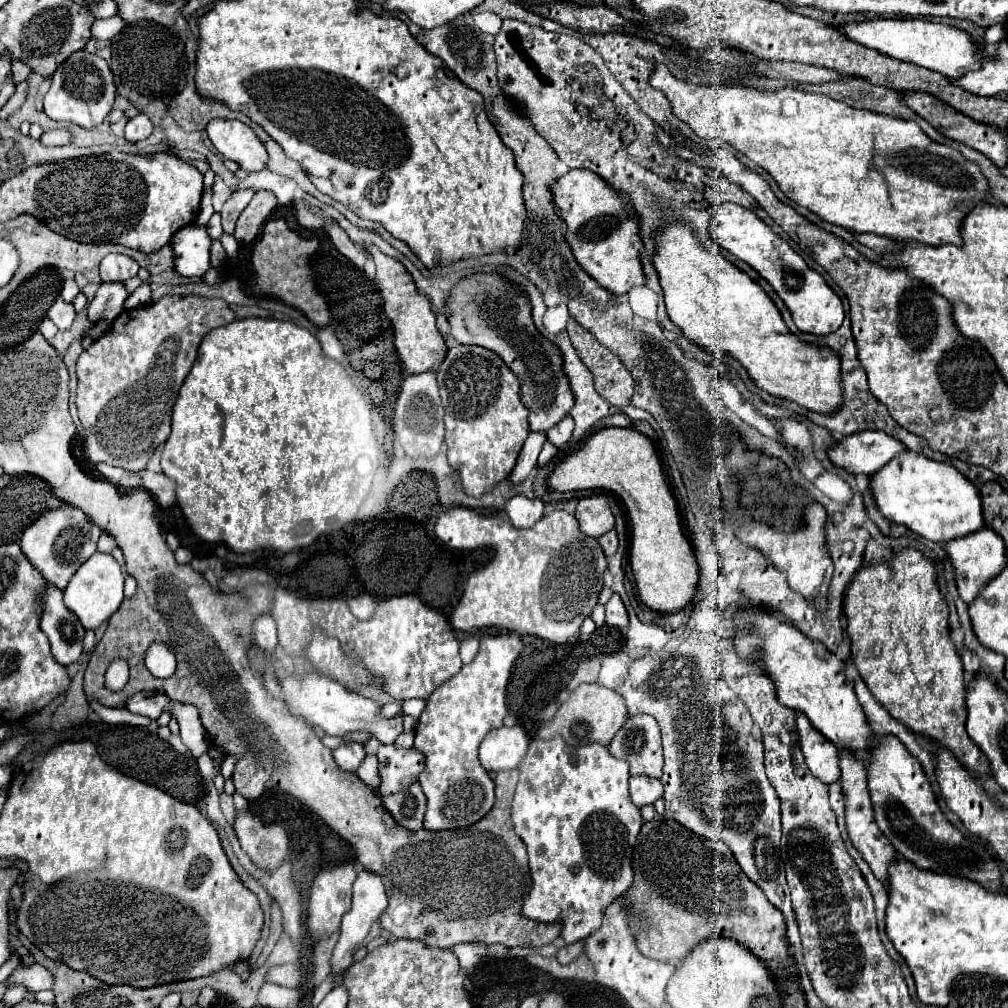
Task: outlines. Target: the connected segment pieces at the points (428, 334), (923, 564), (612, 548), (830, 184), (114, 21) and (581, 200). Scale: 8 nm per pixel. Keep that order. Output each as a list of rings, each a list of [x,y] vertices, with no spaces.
[[[376,246],[368,248],[370,256],[376,262],[376,278],[378,278],[378,288],[384,298],[384,314],[390,318],[392,328],[394,328],[394,346],[396,354],[408,374],[420,374],[420,372],[436,372],[440,368],[440,362],[446,358],[446,344],[444,338],[440,336],[436,328],[436,316],[432,314],[430,302],[424,294],[418,292],[416,284],[412,282],[412,276],[408,270],[396,260],[386,254],[382,254]]]
[[[906,548],[900,554],[894,554],[884,564],[870,564],[856,572],[852,578],[846,598],[844,614],[848,618],[848,634],[852,638],[852,662],[858,668],[862,680],[874,694],[874,698],[906,728],[922,738],[930,738],[938,746],[950,750],[962,766],[968,766],[968,772],[976,778],[992,776],[988,770],[988,760],[982,750],[968,738],[964,730],[964,670],[956,646],[950,640],[948,630],[948,606],[944,596],[936,586],[934,562],[924,558],[920,552]]]
[[[610,530],[608,534],[602,534],[602,536],[598,538],[598,542],[600,542],[604,554],[610,558],[610,556],[616,552],[616,548],[618,548],[618,536],[616,536],[616,530]]]
[[[654,64],[650,84],[666,94],[672,112],[700,138],[724,140],[764,168],[780,190],[796,204],[812,210],[822,220],[856,232],[874,232],[892,240],[920,240],[932,246],[960,244],[960,224],[968,212],[964,200],[986,200],[988,182],[978,164],[966,160],[950,146],[930,140],[916,122],[872,114],[840,104],[826,94],[806,92],[794,86],[762,92],[736,84],[692,84],[676,78],[666,64]]]
[[[116,14],[112,18],[102,18],[102,20],[96,20],[92,24],[92,38],[94,40],[110,40],[114,38],[120,30],[124,28],[124,20]]]
[[[570,170],[552,184],[552,200],[556,212],[566,222],[566,242],[578,264],[604,288],[614,294],[626,294],[634,286],[644,284],[640,264],[642,240],[638,234],[638,218],[630,214],[630,206],[602,178],[590,170]]]

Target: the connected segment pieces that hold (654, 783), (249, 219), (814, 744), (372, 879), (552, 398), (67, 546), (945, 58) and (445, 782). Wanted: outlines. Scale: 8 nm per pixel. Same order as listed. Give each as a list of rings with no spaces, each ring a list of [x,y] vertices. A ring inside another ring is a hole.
[[[648,776],[630,778],[630,796],[638,808],[646,804],[654,804],[658,798],[662,798],[662,794],[664,794],[664,786],[660,780],[648,778]]]
[[[260,192],[252,198],[252,202],[246,206],[246,210],[240,214],[238,224],[236,224],[236,232],[234,238],[240,244],[248,244],[256,238],[258,230],[262,228],[262,224],[266,222],[268,214],[274,210],[276,206],[276,198],[270,192]]]
[[[798,712],[796,718],[798,724],[798,736],[800,736],[800,748],[804,752],[806,764],[810,768],[810,772],[822,780],[824,784],[832,784],[840,778],[840,754],[838,748],[824,738],[810,722],[806,714]]]
[[[360,870],[358,878],[354,882],[352,910],[348,914],[344,914],[344,918],[342,918],[342,934],[340,934],[340,940],[338,940],[338,944],[334,948],[334,954],[332,954],[332,966],[330,966],[332,976],[340,976],[352,964],[352,954],[354,954],[356,946],[362,942],[362,938],[368,934],[370,926],[386,910],[386,906],[388,906],[388,896],[386,896],[386,890],[384,890],[384,884],[382,884],[380,876],[376,876],[372,872],[366,872],[366,870]]]
[[[474,274],[462,280],[448,300],[452,338],[460,344],[478,344],[496,352],[520,380],[522,402],[530,410],[530,430],[548,432],[574,406],[574,396],[562,372],[558,348],[540,338],[532,316],[530,302],[524,294],[498,274]]]
[[[58,506],[56,510],[46,510],[42,518],[36,518],[36,522],[24,530],[20,548],[46,580],[64,590],[72,574],[96,552],[100,532],[102,530],[82,510],[72,506]]]
[[[842,16],[836,22],[836,28],[850,40],[874,48],[886,56],[914,62],[922,68],[940,72],[948,78],[960,78],[970,70],[978,70],[982,60],[978,58],[978,44],[962,30],[952,28],[948,24],[936,24],[928,20],[908,20],[908,18],[880,18],[880,16]]]
[[[518,634],[484,636],[476,658],[464,664],[454,678],[428,698],[414,740],[414,748],[426,756],[426,768],[418,776],[428,800],[424,828],[466,828],[484,818],[494,806],[494,780],[478,760],[478,746],[490,730],[502,726],[502,718],[506,716],[506,686],[522,648],[524,644]]]

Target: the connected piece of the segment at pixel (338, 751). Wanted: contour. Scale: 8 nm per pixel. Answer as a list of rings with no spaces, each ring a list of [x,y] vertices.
[[[344,742],[332,750],[332,756],[334,756],[336,766],[340,766],[340,770],[356,772],[356,768],[364,760],[366,752],[360,742]]]

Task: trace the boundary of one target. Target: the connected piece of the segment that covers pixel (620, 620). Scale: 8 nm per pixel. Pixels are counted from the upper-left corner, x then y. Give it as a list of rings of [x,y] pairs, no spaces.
[[[614,594],[606,604],[606,624],[616,626],[616,628],[628,626],[628,614],[626,614],[626,608],[618,594]]]

